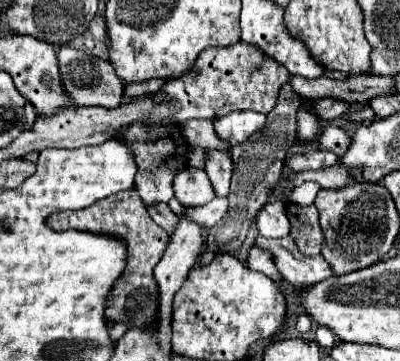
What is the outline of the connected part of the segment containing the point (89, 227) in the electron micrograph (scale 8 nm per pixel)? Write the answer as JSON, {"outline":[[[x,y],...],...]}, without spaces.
{"outline":[[[123,190],[115,196],[107,196],[97,200],[95,204],[77,210],[77,212],[55,212],[47,218],[47,226],[53,230],[81,230],[81,232],[93,232],[101,236],[115,236],[125,242],[127,246],[127,264],[121,276],[117,278],[113,286],[113,294],[107,296],[105,302],[105,322],[109,324],[125,324],[127,328],[139,328],[139,330],[153,330],[157,326],[157,280],[153,278],[153,268],[161,260],[161,254],[167,248],[169,234],[157,226],[137,194],[137,190]]]}

